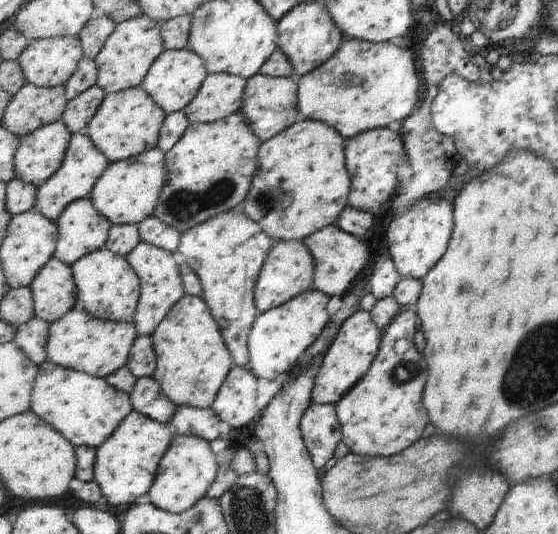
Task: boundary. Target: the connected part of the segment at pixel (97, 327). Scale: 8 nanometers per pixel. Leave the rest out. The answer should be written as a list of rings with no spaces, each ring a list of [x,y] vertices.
[[[79,306],[50,325],[48,360],[65,368],[107,378],[120,368],[128,366],[129,355],[138,336],[134,323],[95,318]]]

